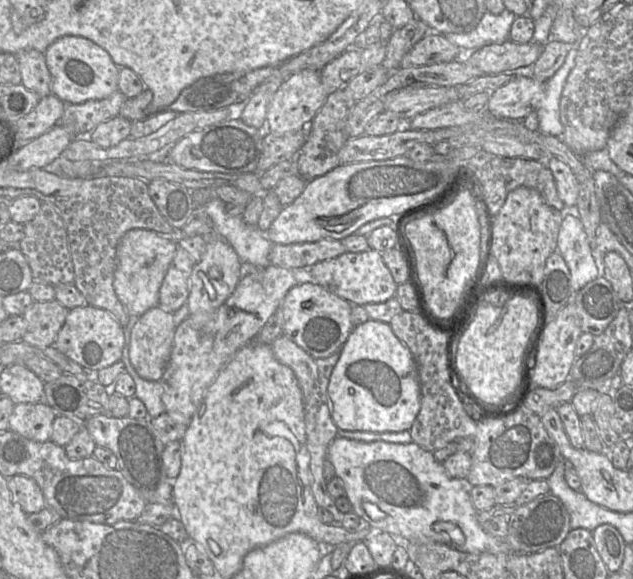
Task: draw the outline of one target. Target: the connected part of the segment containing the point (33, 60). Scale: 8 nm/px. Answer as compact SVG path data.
M35 49L24 50L17 53L16 58L24 87L41 98L51 94L52 77L44 53Z

